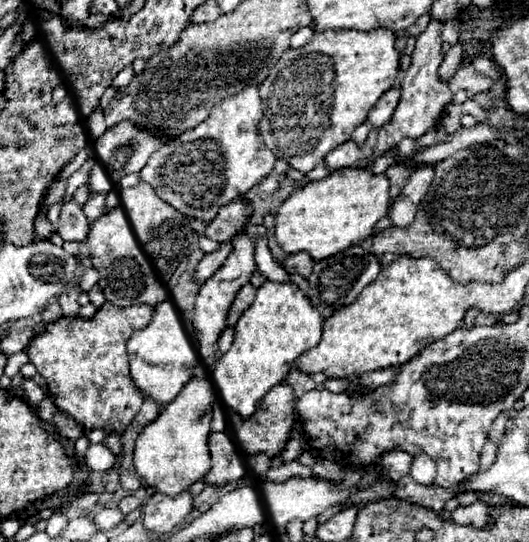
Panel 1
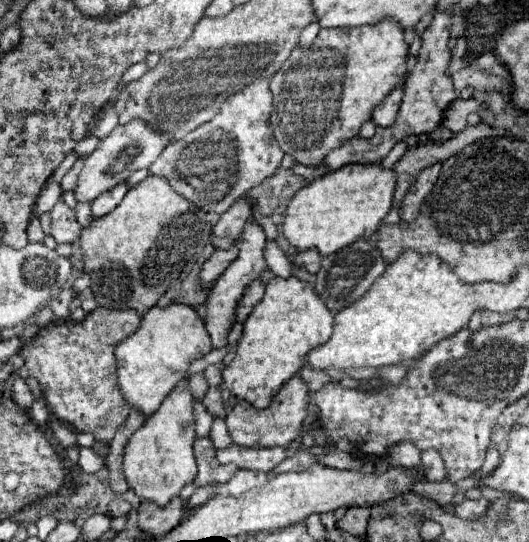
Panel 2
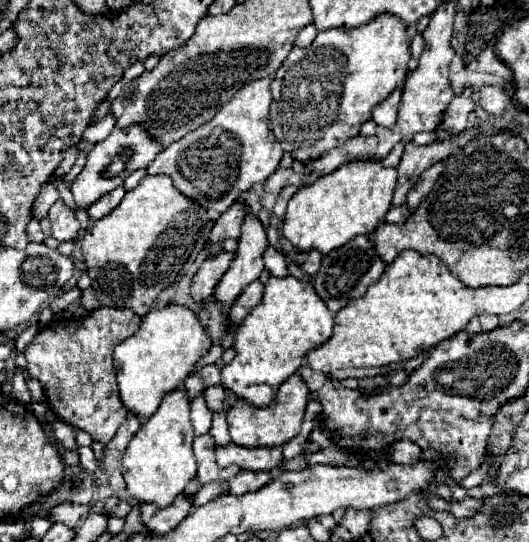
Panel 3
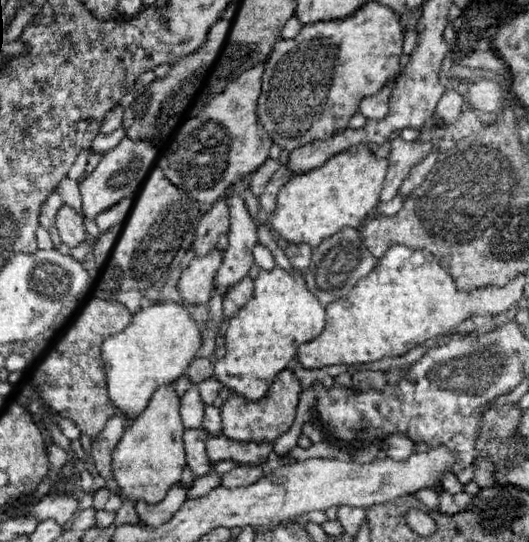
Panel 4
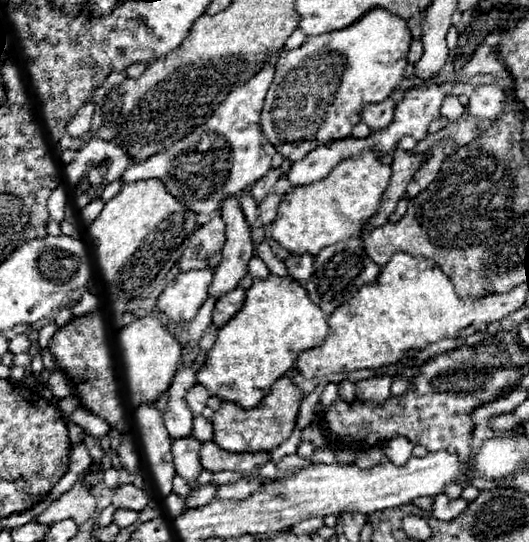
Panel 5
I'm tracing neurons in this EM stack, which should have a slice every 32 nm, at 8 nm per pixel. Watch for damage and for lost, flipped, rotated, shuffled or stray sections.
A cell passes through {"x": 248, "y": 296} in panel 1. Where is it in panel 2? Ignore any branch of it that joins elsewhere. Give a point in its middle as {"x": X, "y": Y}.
{"x": 254, "y": 295}

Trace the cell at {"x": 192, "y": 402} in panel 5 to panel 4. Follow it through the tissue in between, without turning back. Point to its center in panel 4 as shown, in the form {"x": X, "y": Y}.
{"x": 209, "y": 389}

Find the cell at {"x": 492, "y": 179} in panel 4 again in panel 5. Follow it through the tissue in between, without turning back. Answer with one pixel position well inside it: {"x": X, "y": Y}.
{"x": 488, "y": 222}

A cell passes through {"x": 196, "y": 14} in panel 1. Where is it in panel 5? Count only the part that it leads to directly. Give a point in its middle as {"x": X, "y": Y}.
{"x": 220, "y": 2}

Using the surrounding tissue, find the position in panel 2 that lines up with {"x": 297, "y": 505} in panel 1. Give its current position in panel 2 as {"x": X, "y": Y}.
{"x": 315, "y": 497}

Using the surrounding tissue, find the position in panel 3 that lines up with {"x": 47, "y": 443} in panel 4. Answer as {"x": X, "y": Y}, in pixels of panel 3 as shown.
{"x": 57, "y": 449}

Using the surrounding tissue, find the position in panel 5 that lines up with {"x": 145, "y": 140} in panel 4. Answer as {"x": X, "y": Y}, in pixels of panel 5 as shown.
{"x": 118, "y": 138}

